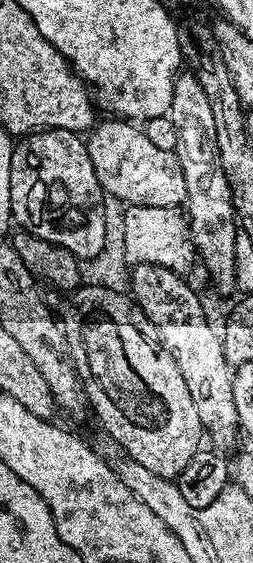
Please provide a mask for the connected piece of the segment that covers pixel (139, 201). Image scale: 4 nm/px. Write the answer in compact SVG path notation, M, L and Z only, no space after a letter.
M105 118L102 122L94 123L91 131L87 136L87 147L89 150L89 157L91 158L91 166L95 168L95 178L101 183L102 193L106 197L114 196L117 200L126 200L126 205L134 208L177 208L178 206L184 205L185 195L187 194L187 182L183 182L183 170L179 166L179 158L176 152L168 152L163 150L160 146L154 146L152 142L147 139L147 134L142 130L136 123L130 122L124 118Z

